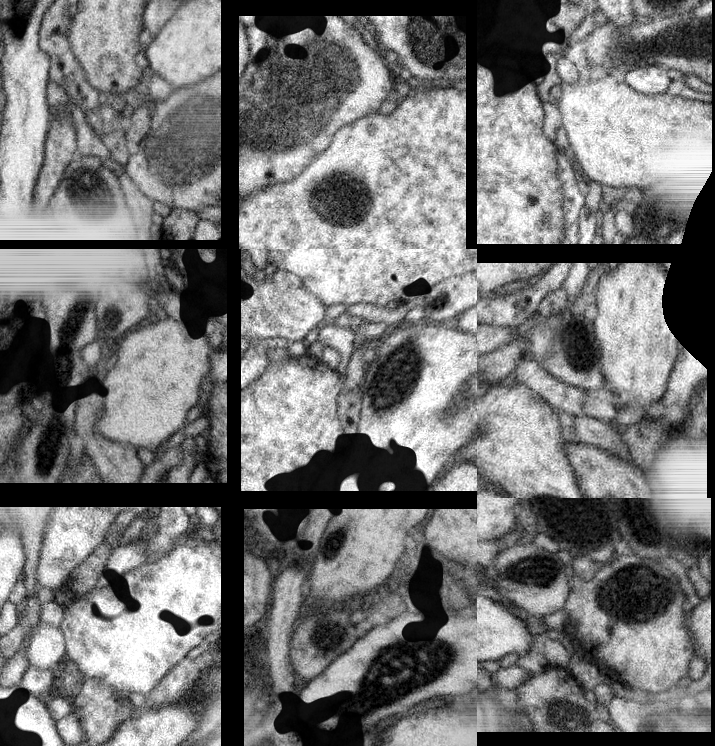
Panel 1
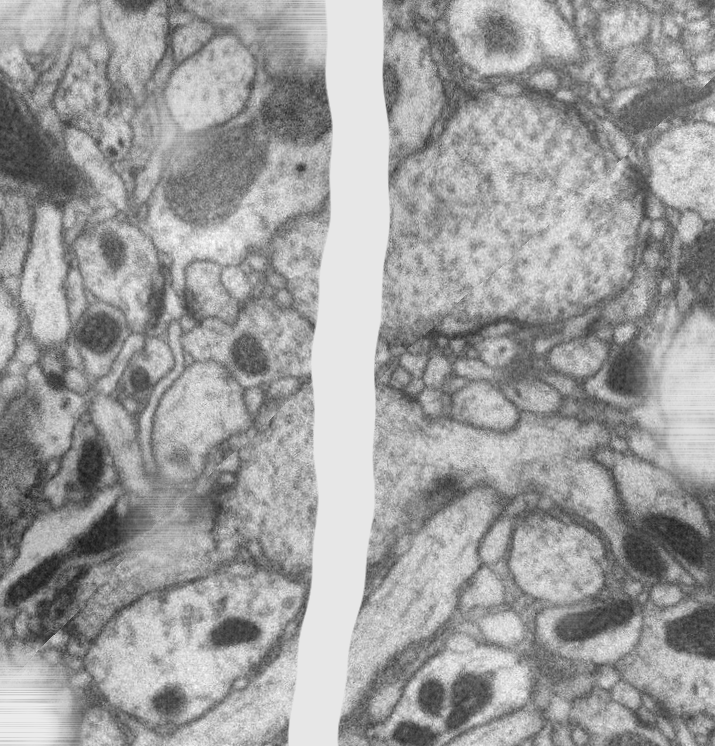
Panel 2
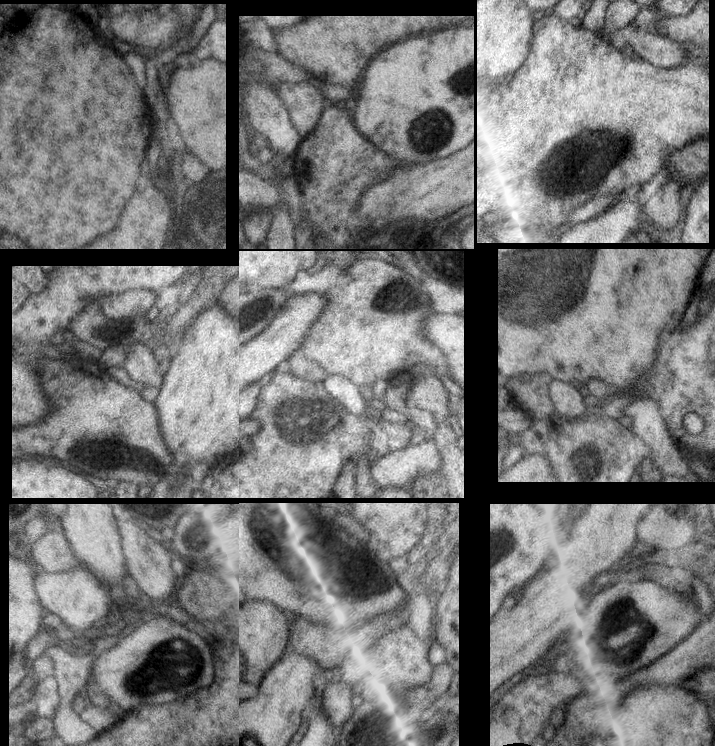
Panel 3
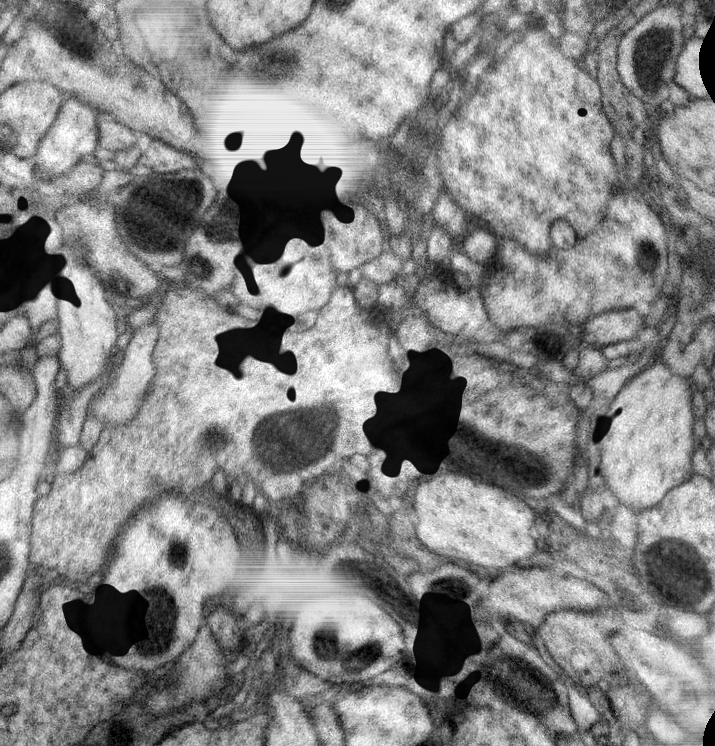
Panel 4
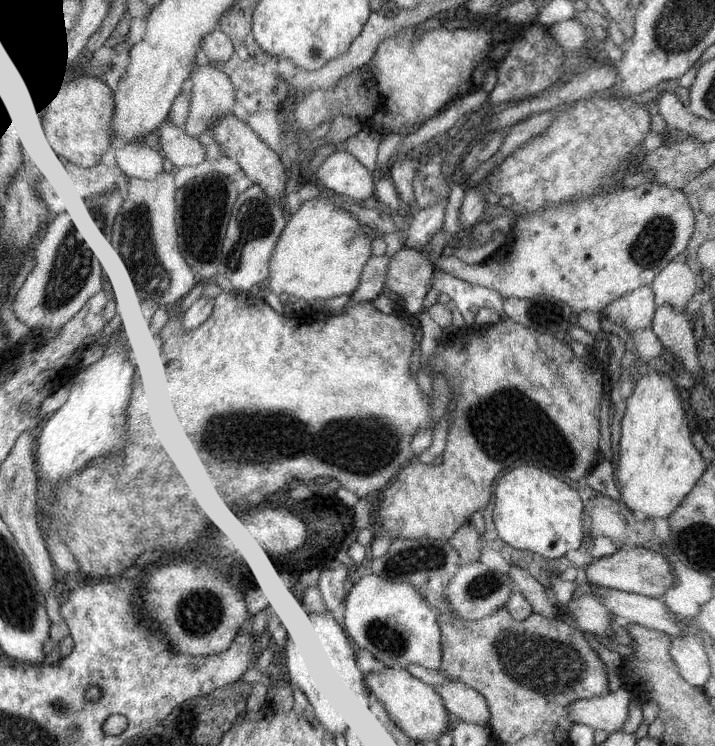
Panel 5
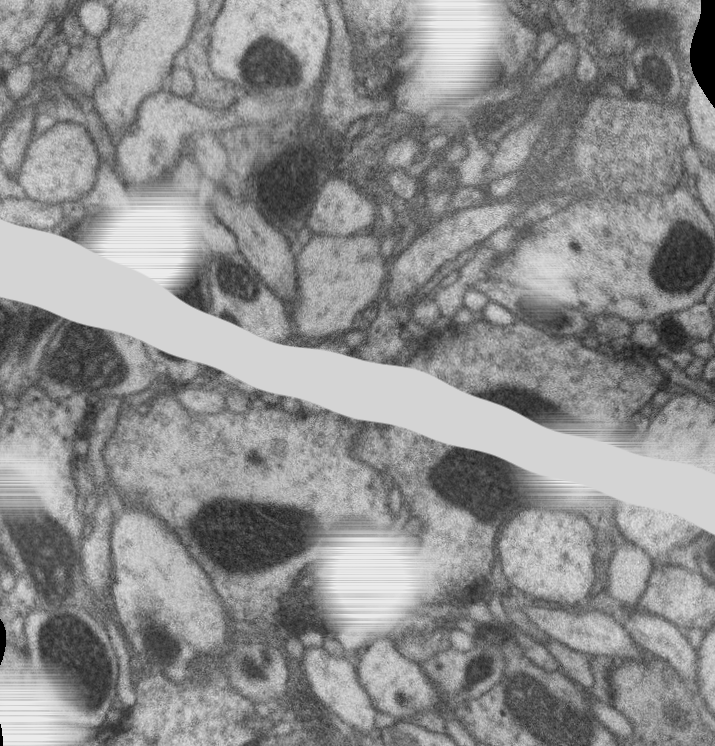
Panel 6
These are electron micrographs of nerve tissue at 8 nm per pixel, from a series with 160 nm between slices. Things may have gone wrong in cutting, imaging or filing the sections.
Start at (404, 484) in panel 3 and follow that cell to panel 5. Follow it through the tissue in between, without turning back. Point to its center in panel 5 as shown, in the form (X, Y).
(609, 713)

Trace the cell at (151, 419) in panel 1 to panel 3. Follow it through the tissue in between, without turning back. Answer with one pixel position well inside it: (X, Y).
(494, 34)

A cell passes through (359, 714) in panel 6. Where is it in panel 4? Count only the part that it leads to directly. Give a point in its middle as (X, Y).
(292, 744)

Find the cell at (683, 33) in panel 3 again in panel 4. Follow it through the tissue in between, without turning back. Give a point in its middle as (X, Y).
(629, 260)

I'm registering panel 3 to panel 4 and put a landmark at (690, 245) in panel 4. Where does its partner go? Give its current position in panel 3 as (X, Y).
(199, 212)

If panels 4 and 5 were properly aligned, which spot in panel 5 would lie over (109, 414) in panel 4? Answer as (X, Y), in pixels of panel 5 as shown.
(102, 422)

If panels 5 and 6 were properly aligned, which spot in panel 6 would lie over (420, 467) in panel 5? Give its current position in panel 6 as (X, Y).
(413, 542)

